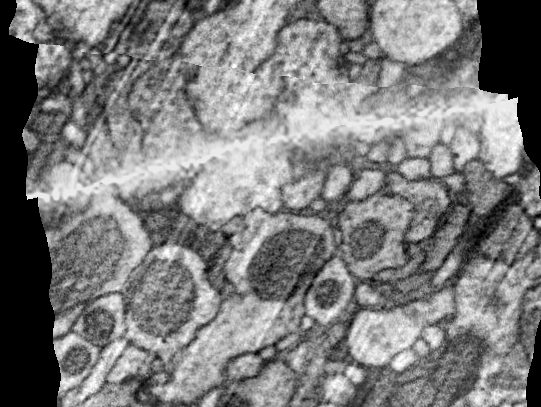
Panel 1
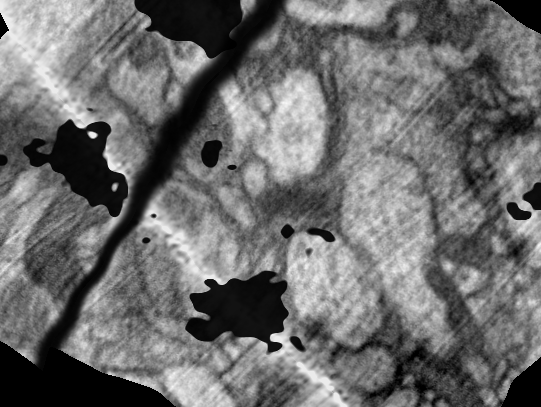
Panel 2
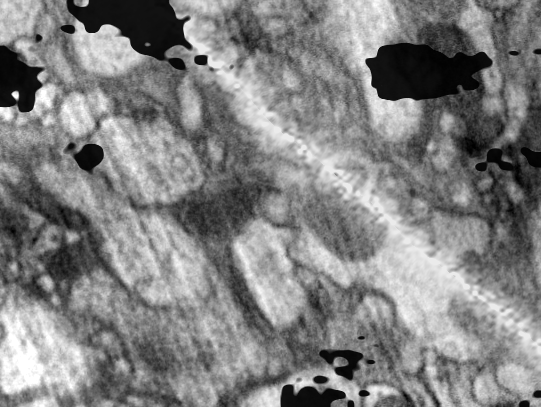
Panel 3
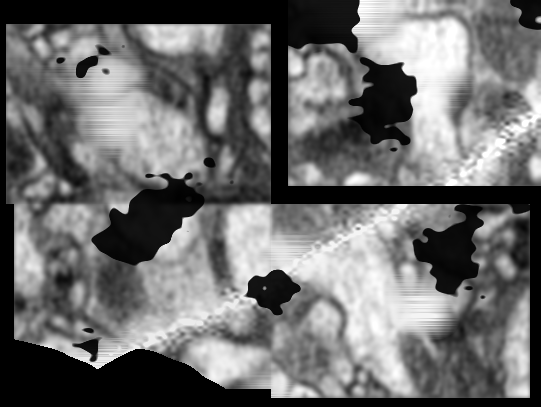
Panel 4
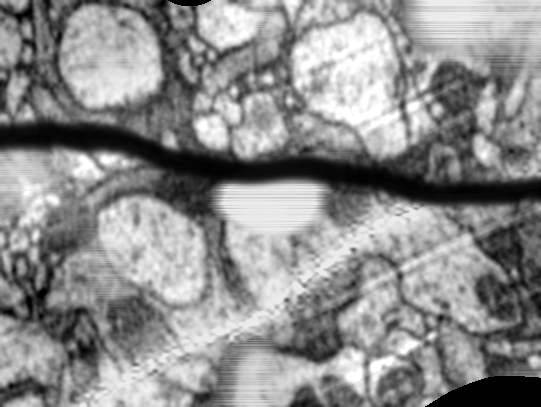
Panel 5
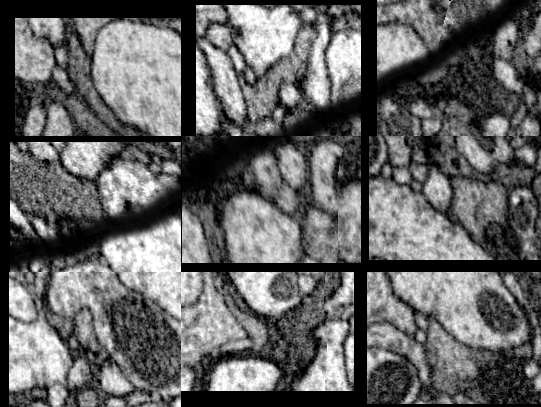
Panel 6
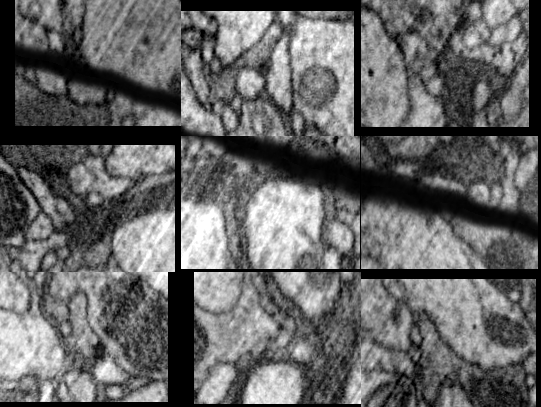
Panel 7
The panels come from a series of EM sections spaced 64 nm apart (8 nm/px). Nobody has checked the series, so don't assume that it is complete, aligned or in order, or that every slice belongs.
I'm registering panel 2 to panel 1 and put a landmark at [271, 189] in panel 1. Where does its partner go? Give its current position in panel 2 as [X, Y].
[277, 161]

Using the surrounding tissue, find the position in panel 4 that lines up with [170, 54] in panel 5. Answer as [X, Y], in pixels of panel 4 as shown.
[241, 38]

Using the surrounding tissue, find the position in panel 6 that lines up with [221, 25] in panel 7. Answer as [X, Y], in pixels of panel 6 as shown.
[253, 32]

